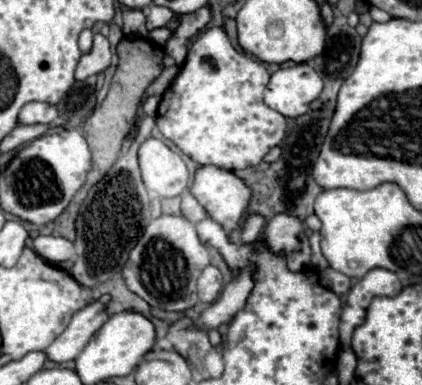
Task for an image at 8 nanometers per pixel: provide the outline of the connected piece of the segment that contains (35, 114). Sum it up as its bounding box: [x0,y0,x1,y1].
[18,102,58,126]

